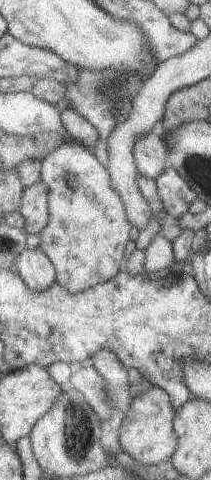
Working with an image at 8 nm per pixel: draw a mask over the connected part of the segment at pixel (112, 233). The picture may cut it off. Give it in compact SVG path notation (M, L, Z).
M65 137L61 144L41 161L41 180L48 190L49 220L39 233L39 248L54 264L57 282L75 294L113 278L122 269L124 249L130 241L129 231L132 231L132 226L122 198L109 184L108 170L98 162L93 150L70 137Z

